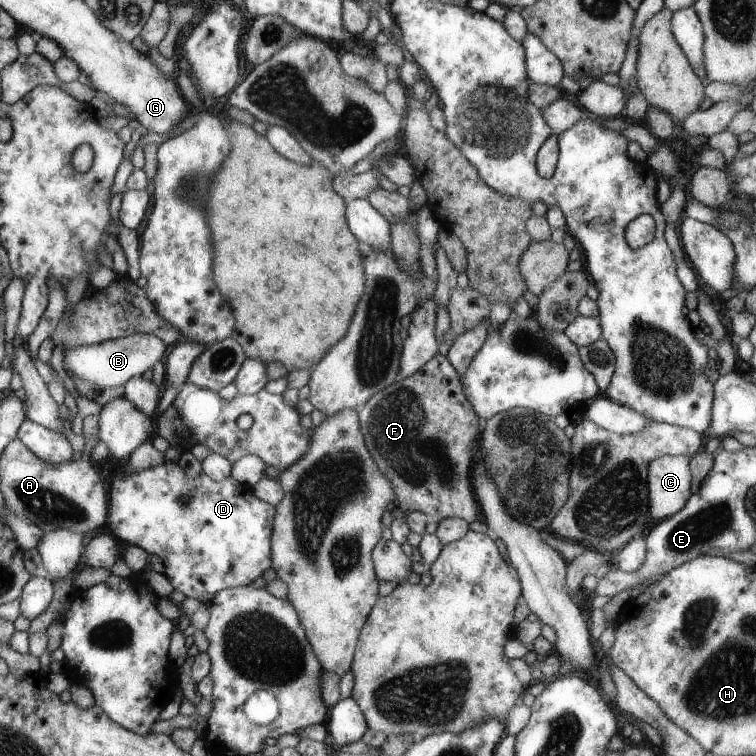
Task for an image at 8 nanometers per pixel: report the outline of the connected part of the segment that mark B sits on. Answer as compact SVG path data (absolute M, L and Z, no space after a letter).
M134 332L98 345L87 345L64 351L64 368L67 374L75 375L96 384L102 389L124 385L135 377L142 377L147 370L153 370L156 362L164 361L169 346L152 333Z

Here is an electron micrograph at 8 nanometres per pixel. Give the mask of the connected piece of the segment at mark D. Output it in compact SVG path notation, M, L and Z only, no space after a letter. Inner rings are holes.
M166 460L160 466L130 476L118 474L112 482L109 501L108 523L115 536L124 545L137 545L146 553L158 556L164 565L164 576L172 583L174 591L200 603L209 604L223 590L252 585L273 567L272 535L276 509L255 498L252 487L240 484L231 476L217 482L202 472L192 479L177 463Z

